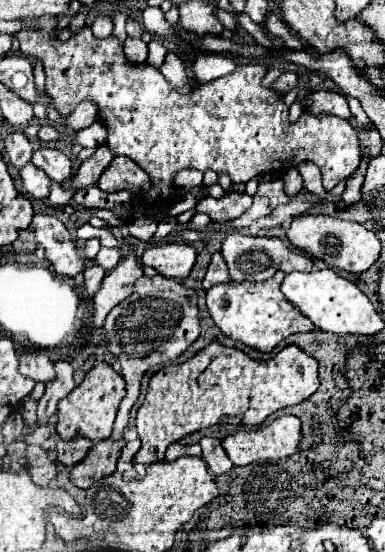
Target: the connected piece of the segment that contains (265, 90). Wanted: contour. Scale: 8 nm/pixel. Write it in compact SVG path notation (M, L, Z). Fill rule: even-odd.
M39 17L39 19L31 19L31 21L37 21L41 25L41 29L23 29L17 33L17 39L21 43L21 53L27 55L27 57L35 57L35 59L41 59L43 65L45 65L45 73L47 73L47 83L45 83L45 91L47 95L53 99L53 103L57 105L57 111L67 117L81 101L93 101L97 107L99 107L99 119L101 123L107 127L109 131L109 149L115 153L115 155L127 155L131 157L145 173L149 173L151 177L151 191L145 195L145 203L149 209L165 209L165 205L171 205L177 201L177 187L173 185L173 177L181 171L181 169L197 169L197 171L207 171L207 169L213 169L215 173L227 173L231 177L233 183L247 183L249 179L253 177L259 177L263 173L273 173L273 175L283 175L289 167L297 167L299 163L303 161L311 161L315 163L319 169L321 169L321 175L323 175L323 187L325 191L331 191L339 181L351 177L355 173L355 169L359 167L359 143L355 141L355 129L351 129L351 125L345 121L345 119L339 119L339 117L333 117L333 115L311 115L311 113L303 113L299 117L297 123L289 123L289 107L283 103L283 97L275 91L275 89L269 89L269 87L263 87L261 85L261 79L265 77L267 69L263 65L243 65L243 67L237 67L231 75L225 75L221 79L215 79L215 81L209 81L209 83L199 83L199 81L191 81L191 91L189 93L179 93L175 91L167 81L165 77L161 75L161 71L153 65L147 65L147 63L141 63L141 65L133 65L125 59L123 55L123 47L121 43L111 35L107 39L97 39L89 27L83 27L79 31L79 35L73 35L69 37L67 41L59 41L57 37L53 37L53 31L55 31L55 25L57 25L57 19L55 17Z

